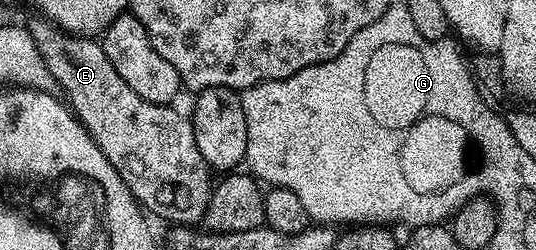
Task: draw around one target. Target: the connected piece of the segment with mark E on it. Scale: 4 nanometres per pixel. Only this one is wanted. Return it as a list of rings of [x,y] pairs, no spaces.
[[[46,17],[38,18],[26,20],[25,23],[28,33],[33,37],[33,45],[37,45],[37,53],[41,53],[49,73],[55,79],[55,87],[63,90],[62,98],[91,135],[97,149],[105,153],[109,165],[117,169],[121,181],[125,181],[125,185],[131,190],[131,196],[139,202],[144,212],[152,216],[155,214],[159,219],[179,223],[175,225],[198,224],[206,213],[206,206],[209,205],[213,175],[201,157],[201,149],[197,149],[195,128],[191,126],[190,118],[186,114],[174,111],[174,106],[137,97],[137,93],[133,93],[133,89],[129,89],[129,85],[125,85],[125,81],[117,77],[117,69],[113,69],[109,57],[105,57],[102,42],[64,31]]]

